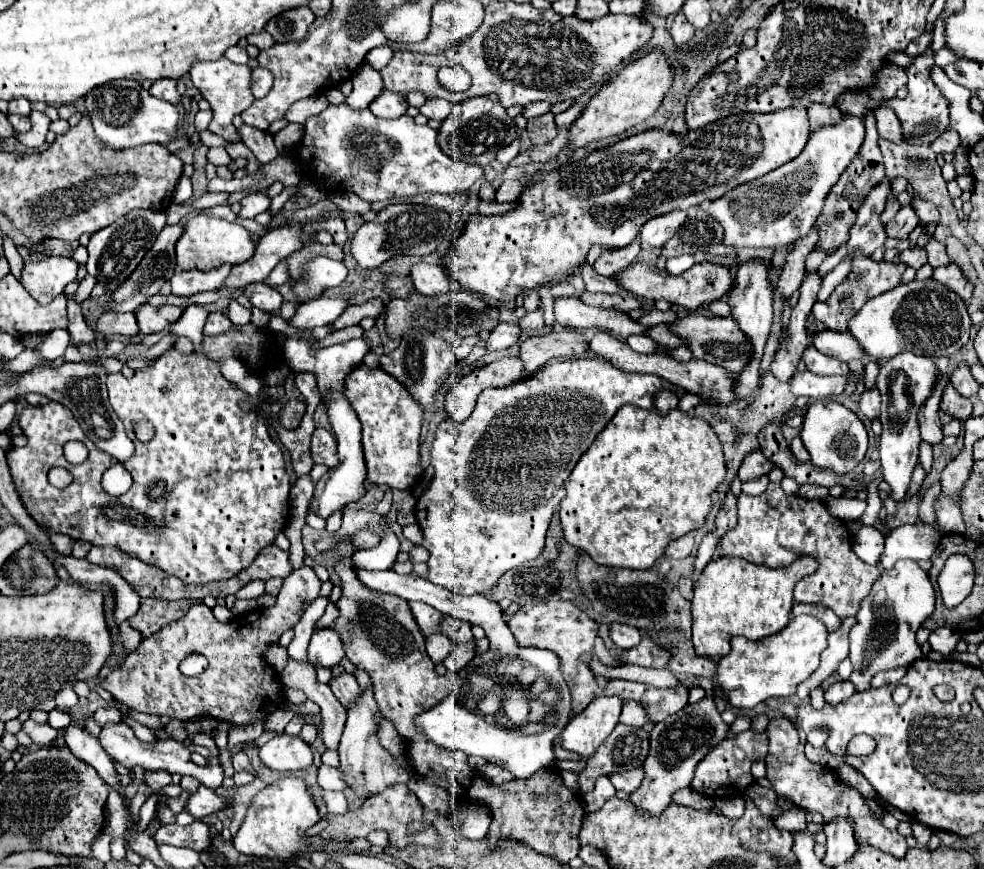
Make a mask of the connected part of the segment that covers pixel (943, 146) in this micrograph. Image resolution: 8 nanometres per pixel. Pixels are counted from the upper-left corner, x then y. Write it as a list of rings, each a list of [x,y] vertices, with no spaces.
[[[947,128],[935,142],[931,142],[931,150],[935,150],[935,154],[947,154],[947,152],[955,152],[959,148],[961,140],[959,134],[955,134],[955,130]]]

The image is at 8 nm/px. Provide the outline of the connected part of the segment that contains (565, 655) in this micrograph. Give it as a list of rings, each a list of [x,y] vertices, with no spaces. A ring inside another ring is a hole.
[[[569,601],[549,602],[549,604],[533,604],[533,606],[521,606],[519,612],[511,618],[505,618],[511,632],[517,636],[517,642],[521,646],[537,646],[537,648],[549,648],[561,658],[561,668],[565,672],[565,680],[573,694],[573,716],[579,714],[593,698],[607,694],[609,690],[603,690],[597,686],[593,672],[585,662],[581,662],[581,654],[593,650],[595,640],[595,626],[599,624],[589,618],[583,610],[579,610],[575,604]]]

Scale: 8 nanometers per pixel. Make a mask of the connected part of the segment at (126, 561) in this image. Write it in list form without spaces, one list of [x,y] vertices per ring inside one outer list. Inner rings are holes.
[[[91,548],[87,560],[91,564],[99,564],[99,566],[107,566],[107,568],[115,568],[119,574],[127,581],[127,583],[141,596],[141,598],[157,598],[157,600],[181,600],[181,598],[187,598],[187,600],[193,600],[193,598],[203,598],[205,594],[201,592],[201,586],[191,586],[191,584],[185,584],[183,580],[159,570],[157,566],[151,566],[151,564],[145,564],[141,560],[137,560],[135,557],[131,557],[125,554],[117,548]]]

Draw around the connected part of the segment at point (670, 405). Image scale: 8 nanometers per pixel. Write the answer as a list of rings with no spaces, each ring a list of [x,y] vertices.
[[[659,388],[657,392],[655,392],[655,408],[661,412],[661,414],[665,414],[667,410],[673,410],[673,408],[677,408],[677,396],[675,396],[675,392],[673,390],[665,390],[665,388]]]

